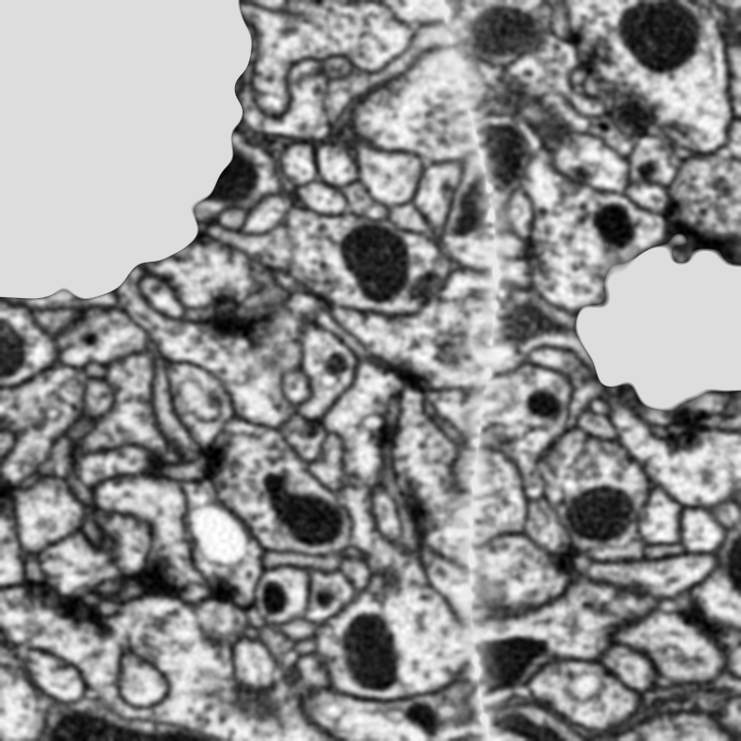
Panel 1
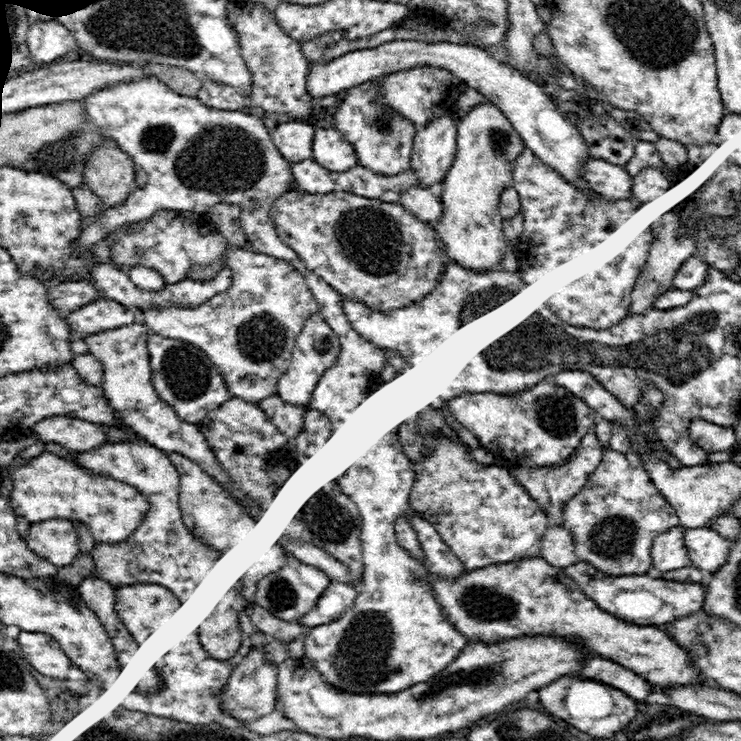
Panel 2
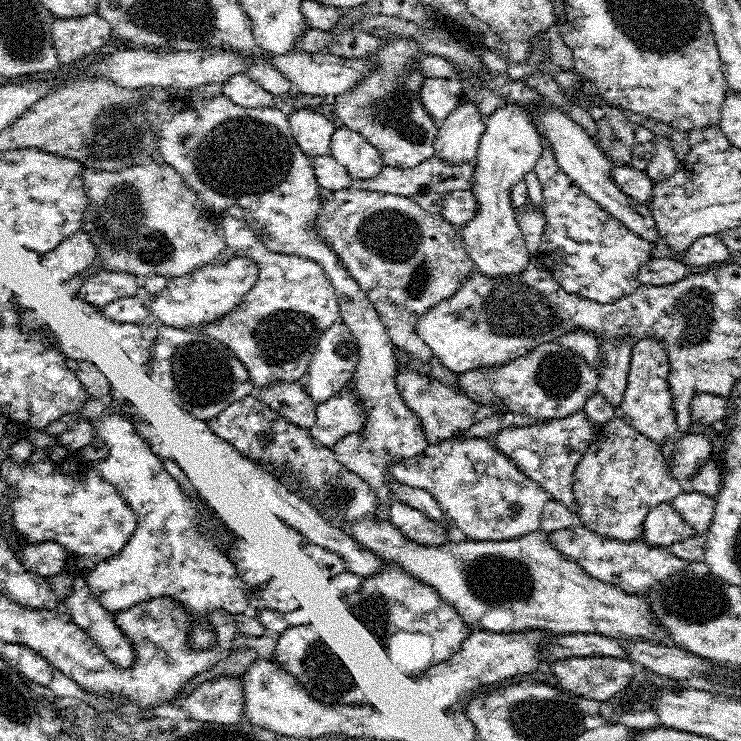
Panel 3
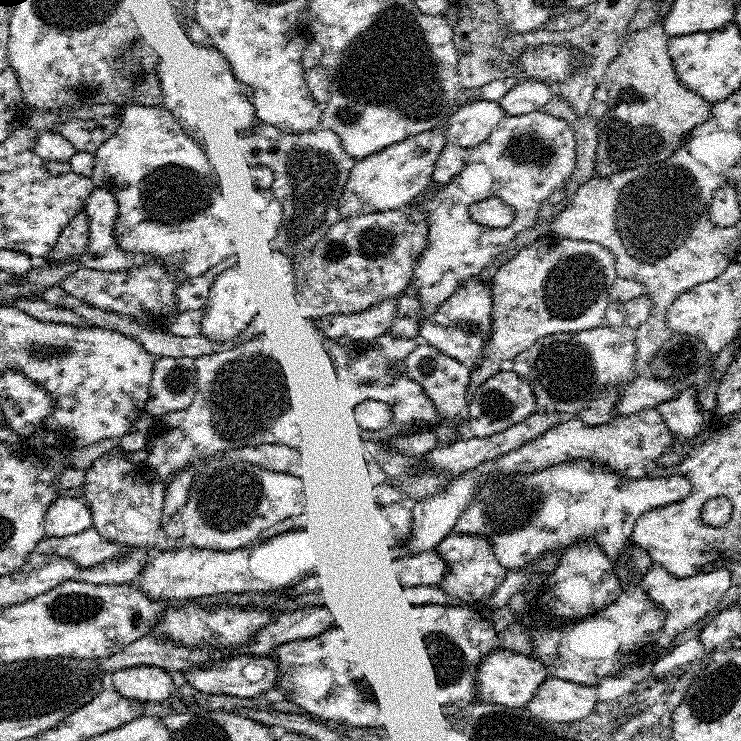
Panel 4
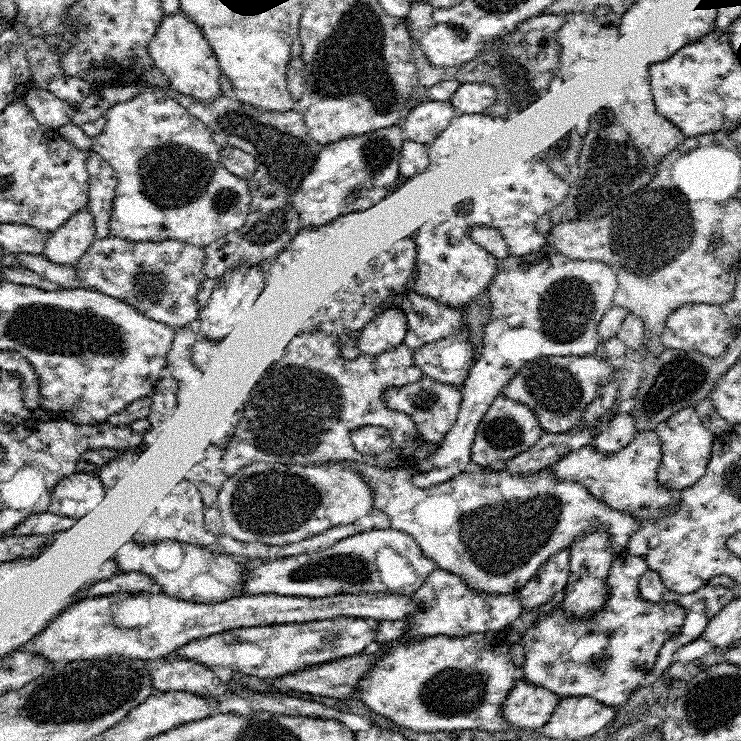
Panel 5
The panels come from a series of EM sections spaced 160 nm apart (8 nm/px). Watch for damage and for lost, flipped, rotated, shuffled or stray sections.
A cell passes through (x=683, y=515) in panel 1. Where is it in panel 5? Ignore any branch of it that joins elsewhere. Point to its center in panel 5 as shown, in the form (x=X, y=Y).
(x=80, y=494)

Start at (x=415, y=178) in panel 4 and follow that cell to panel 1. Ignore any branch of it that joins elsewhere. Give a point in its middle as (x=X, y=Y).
(x=336, y=166)

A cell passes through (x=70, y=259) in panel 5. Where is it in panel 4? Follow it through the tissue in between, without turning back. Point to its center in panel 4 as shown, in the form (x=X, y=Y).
(x=72, y=240)

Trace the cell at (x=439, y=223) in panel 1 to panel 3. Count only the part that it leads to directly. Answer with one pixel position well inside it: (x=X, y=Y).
(x=458, y=139)

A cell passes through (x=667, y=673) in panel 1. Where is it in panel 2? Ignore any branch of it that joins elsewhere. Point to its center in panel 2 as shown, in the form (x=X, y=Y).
(x=508, y=600)

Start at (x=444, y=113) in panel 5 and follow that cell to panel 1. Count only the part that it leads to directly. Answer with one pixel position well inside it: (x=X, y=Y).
(x=299, y=161)

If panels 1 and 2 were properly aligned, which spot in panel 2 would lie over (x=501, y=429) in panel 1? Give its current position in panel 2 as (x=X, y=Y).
(x=520, y=457)

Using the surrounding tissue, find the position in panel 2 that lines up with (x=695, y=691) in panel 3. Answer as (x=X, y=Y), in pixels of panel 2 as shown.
(x=690, y=717)

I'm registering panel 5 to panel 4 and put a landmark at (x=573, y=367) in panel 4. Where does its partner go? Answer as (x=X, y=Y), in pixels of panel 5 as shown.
(x=570, y=394)

